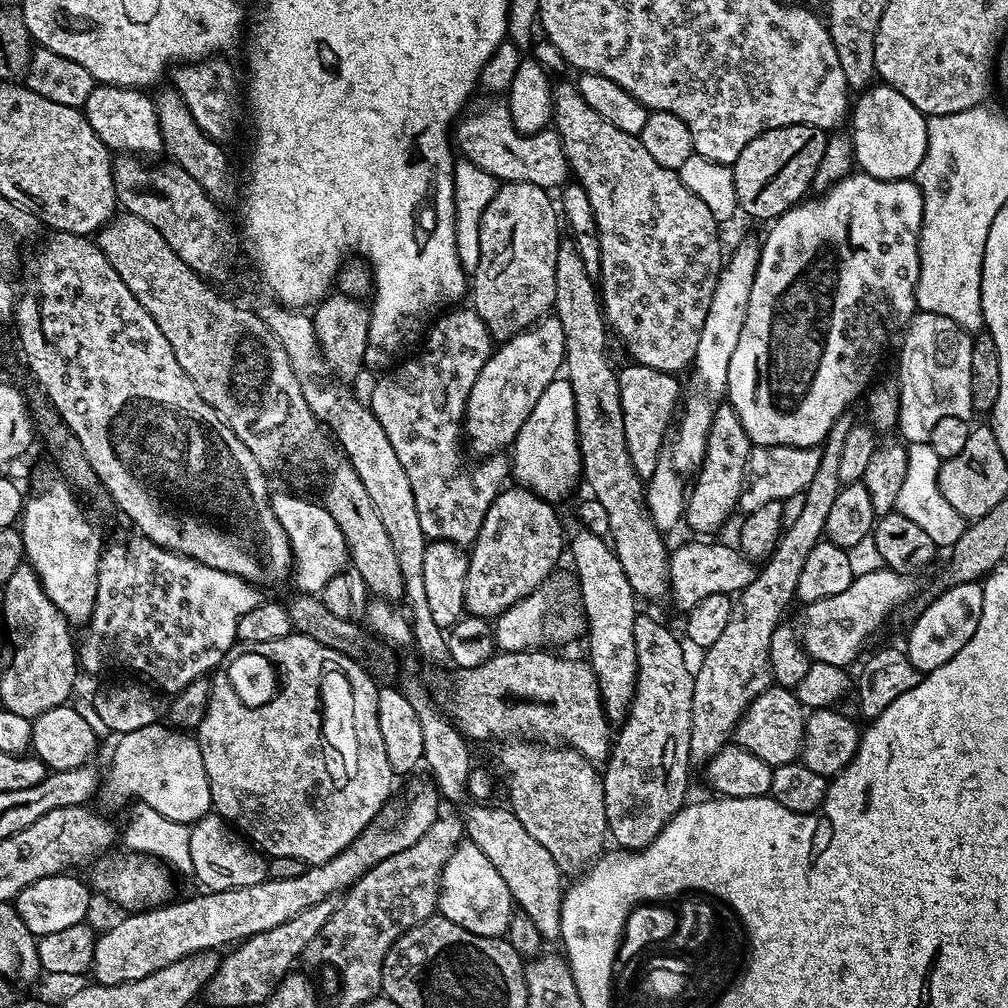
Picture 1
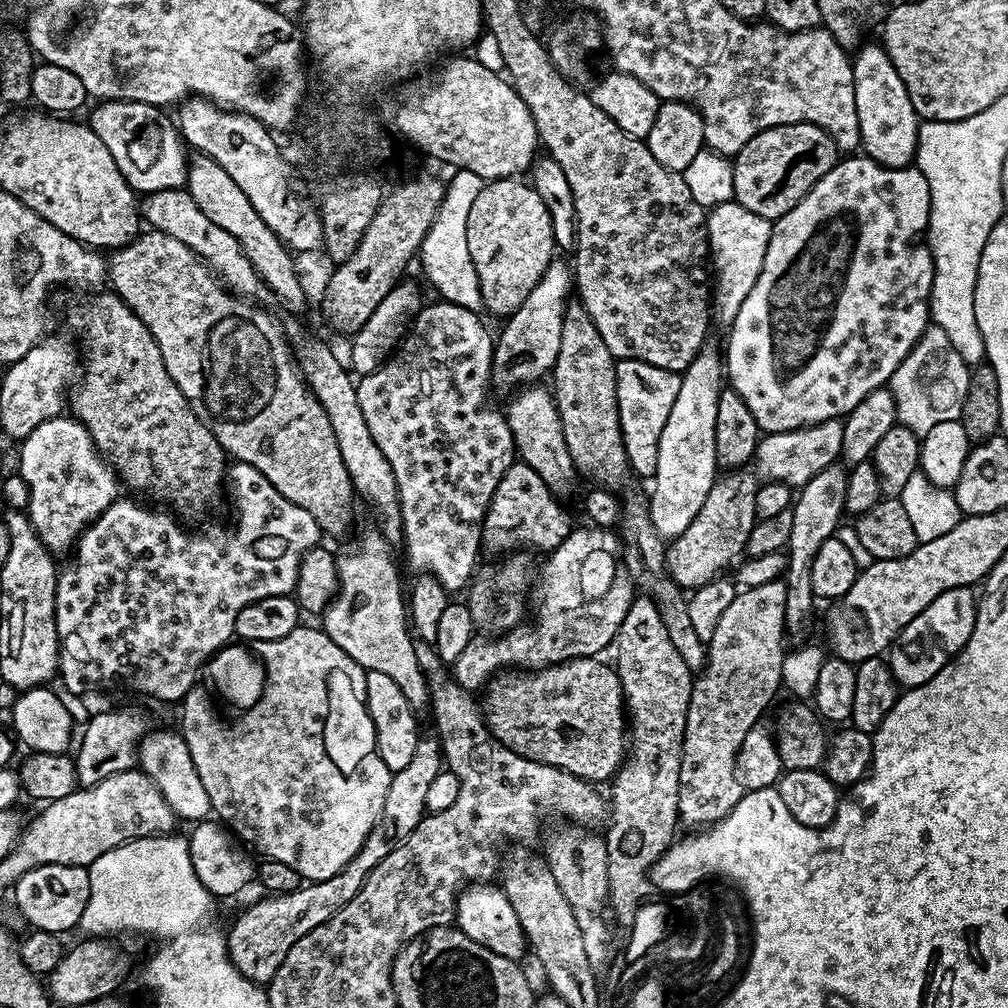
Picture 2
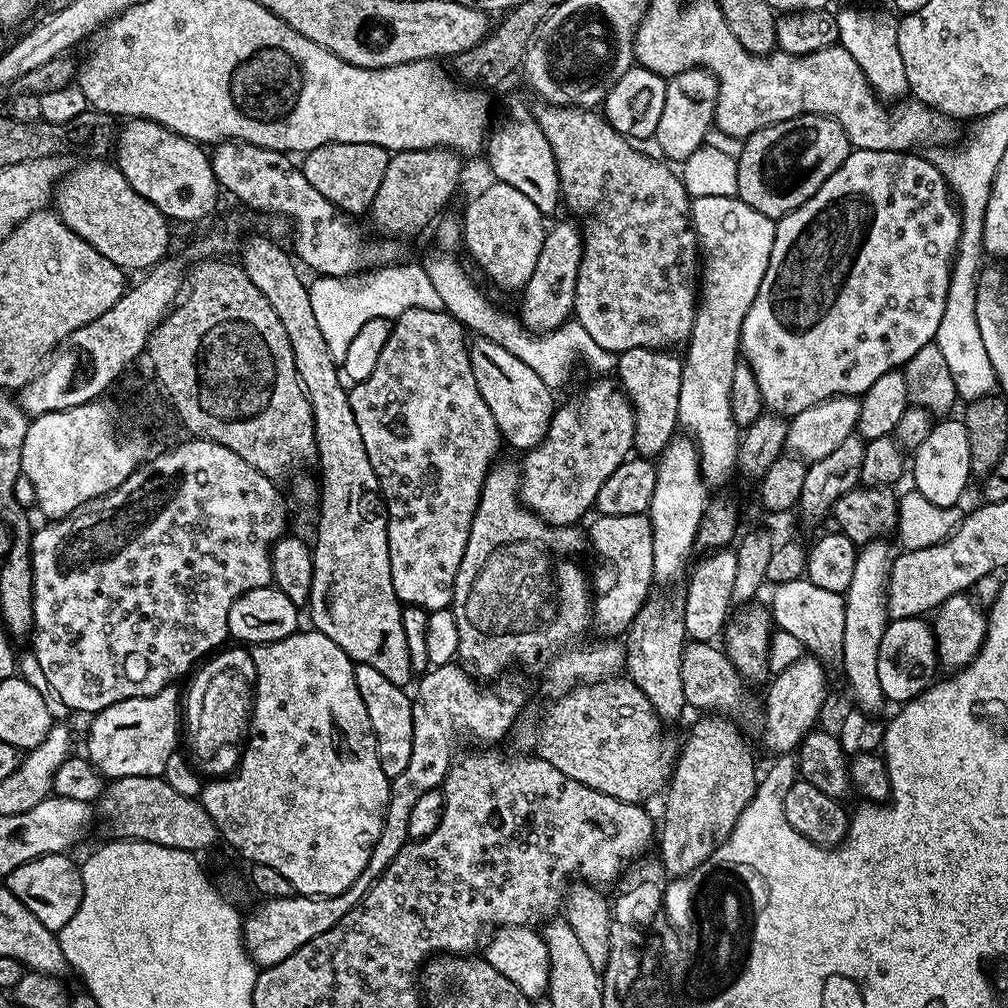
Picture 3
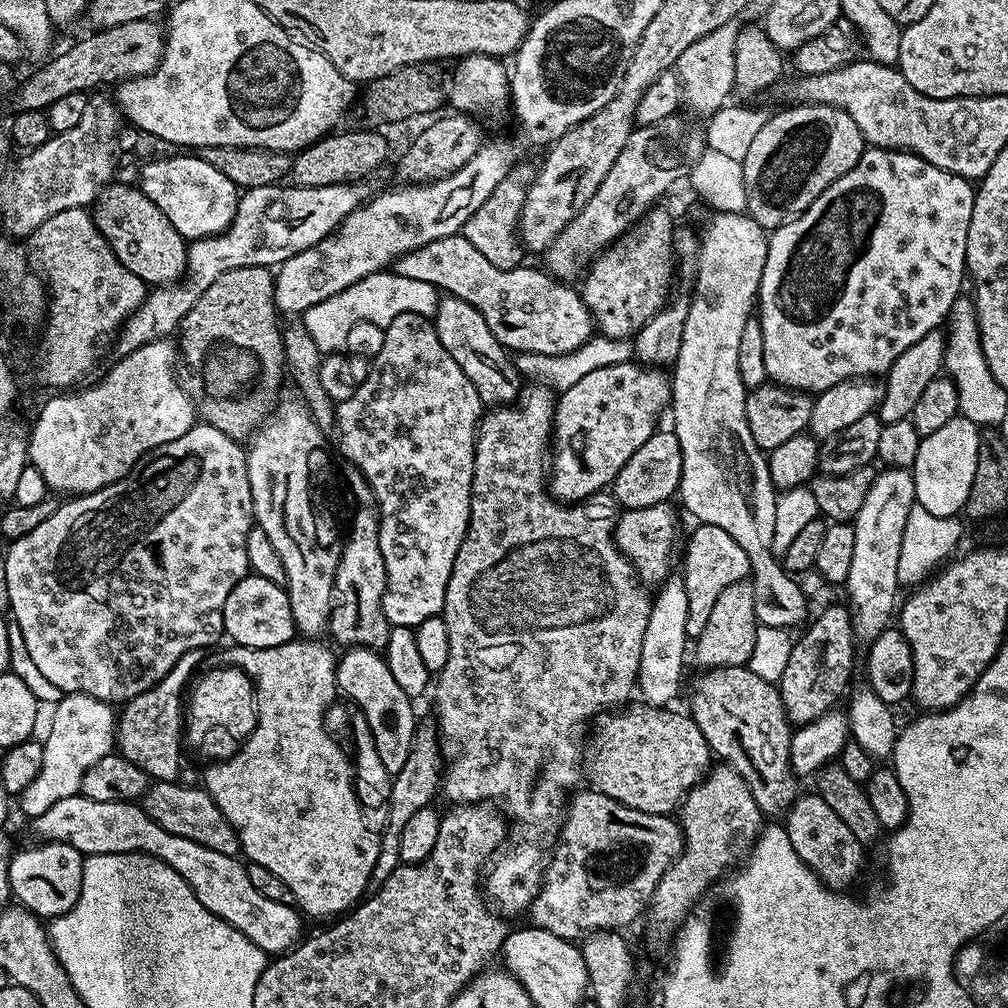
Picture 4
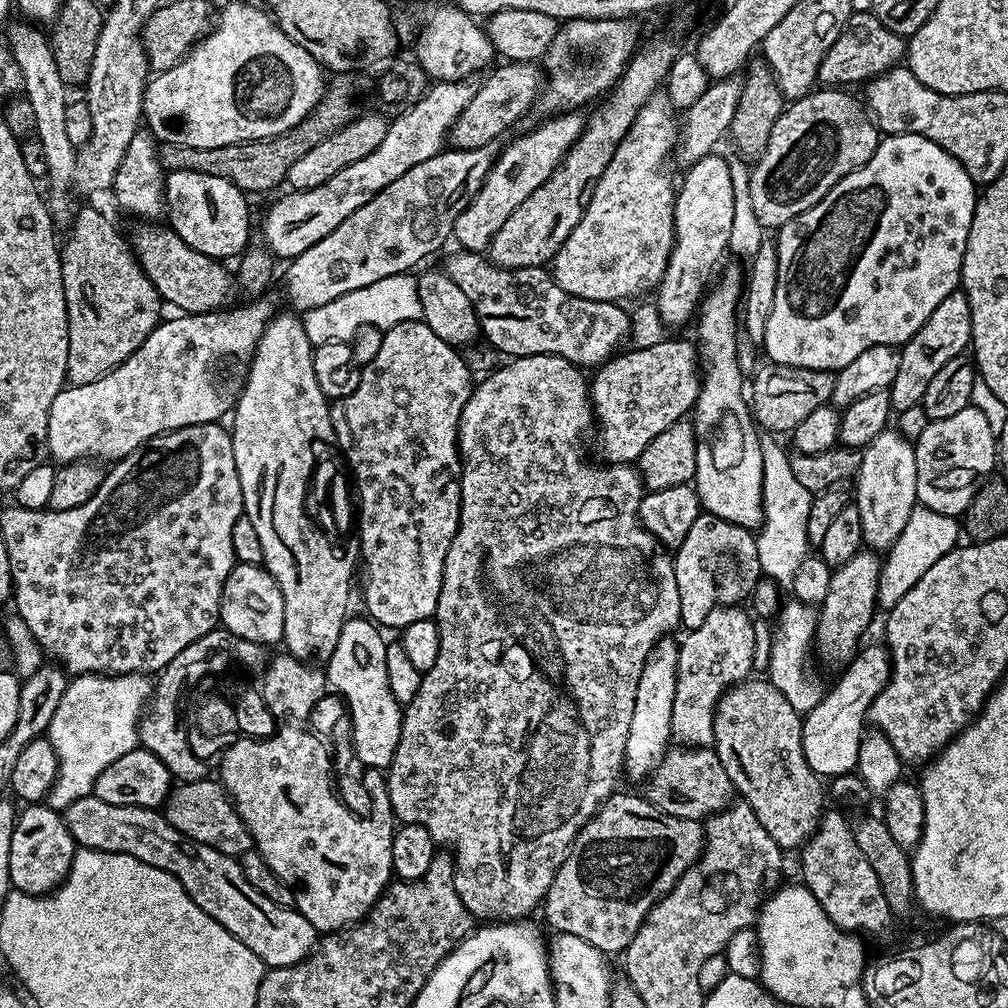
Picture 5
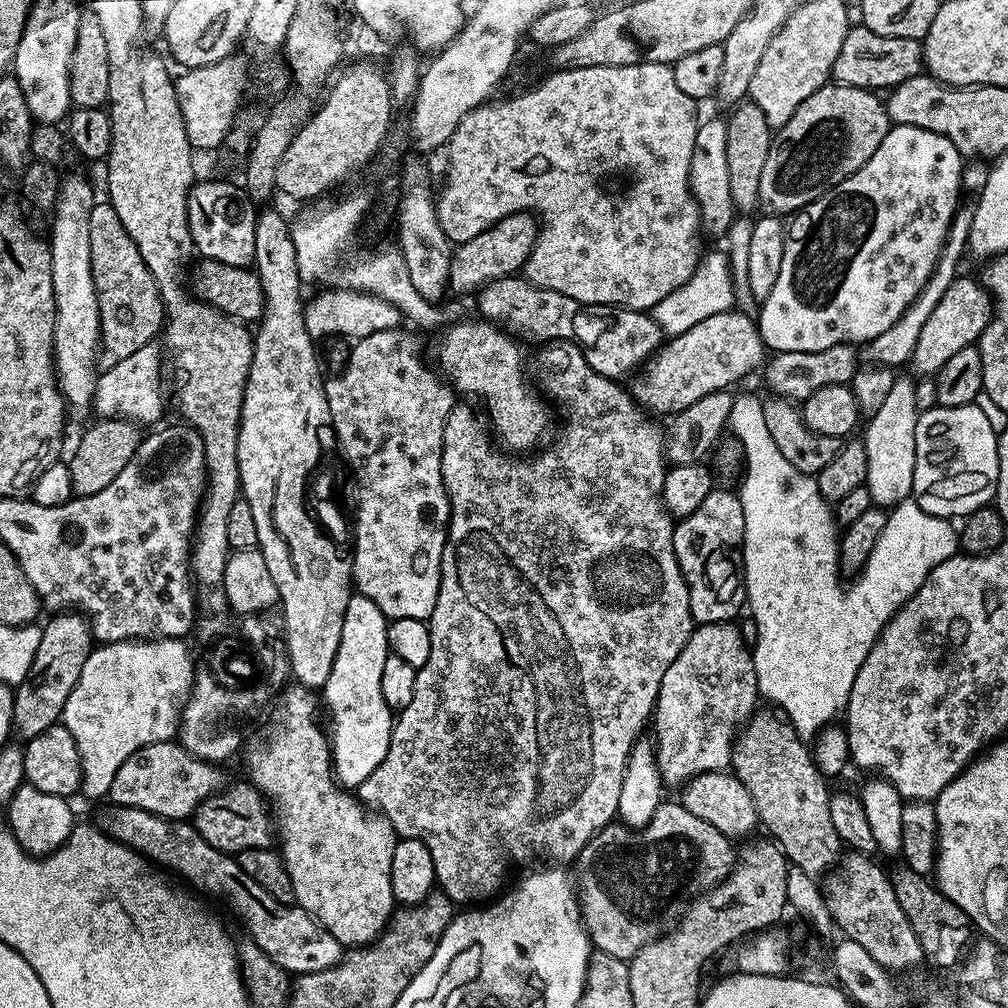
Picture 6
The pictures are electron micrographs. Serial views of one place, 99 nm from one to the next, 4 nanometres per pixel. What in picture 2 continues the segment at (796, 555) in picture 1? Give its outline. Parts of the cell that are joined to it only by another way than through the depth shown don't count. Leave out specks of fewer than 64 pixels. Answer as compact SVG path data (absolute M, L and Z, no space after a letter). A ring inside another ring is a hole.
M783 579L766 582L757 588L745 588L737 591L734 602L726 606L722 618L718 618L718 627L706 642L706 663L700 674L704 676L695 677L686 710L682 766L678 774L678 820L681 825L689 824L689 829L700 830L724 820L744 796L746 789L740 783L736 759L742 738L750 734L754 725L761 723L763 716L760 715L771 706L776 691L781 691L782 662L786 655L785 618L786 583Z

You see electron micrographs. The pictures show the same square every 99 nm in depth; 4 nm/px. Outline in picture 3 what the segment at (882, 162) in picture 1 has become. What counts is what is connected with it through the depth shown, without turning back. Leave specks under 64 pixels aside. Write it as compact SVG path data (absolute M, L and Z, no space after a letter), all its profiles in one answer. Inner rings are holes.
M844 8L837 16L834 16L834 25L838 30L839 45L847 50L847 53L854 58L854 62L858 62L859 69L866 76L873 91L881 99L896 100L908 92L908 83L902 54L898 51L899 19L895 13L888 12L864 8Z

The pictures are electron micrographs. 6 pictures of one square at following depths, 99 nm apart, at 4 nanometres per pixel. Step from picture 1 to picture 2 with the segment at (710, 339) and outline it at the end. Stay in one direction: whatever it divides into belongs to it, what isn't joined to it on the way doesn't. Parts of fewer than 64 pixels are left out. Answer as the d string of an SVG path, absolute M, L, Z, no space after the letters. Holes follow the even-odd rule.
M702 348L694 362L681 373L678 396L658 442L657 469L652 477L654 490L648 501L651 521L665 540L680 536L690 526L718 475L714 427L726 368L721 353L719 356L710 348Z

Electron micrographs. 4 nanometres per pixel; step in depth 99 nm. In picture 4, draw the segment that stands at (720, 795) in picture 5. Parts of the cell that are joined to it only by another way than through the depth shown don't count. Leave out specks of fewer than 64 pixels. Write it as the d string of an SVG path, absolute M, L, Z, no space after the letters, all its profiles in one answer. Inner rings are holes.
M632 702L601 715L594 724L596 741L593 744L591 741L586 748L586 780L592 783L589 785L595 791L606 794L606 798L614 798L622 802L622 806L630 806L646 814L666 816L675 813L694 785L708 775L714 757L712 748L706 738L702 738L702 730L698 730L691 715L670 711L667 707Z

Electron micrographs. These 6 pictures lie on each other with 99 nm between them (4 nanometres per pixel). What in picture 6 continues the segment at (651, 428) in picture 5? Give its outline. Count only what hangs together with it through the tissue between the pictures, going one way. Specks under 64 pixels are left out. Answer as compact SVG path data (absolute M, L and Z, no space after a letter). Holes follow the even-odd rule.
M736 311L714 314L684 334L661 343L660 349L648 357L648 363L631 381L630 391L637 404L652 414L675 414L694 406L694 402L706 398L706 394L723 392L739 385L744 374L757 371L766 360L764 339L760 337L757 321L753 317L751 320L744 312Z

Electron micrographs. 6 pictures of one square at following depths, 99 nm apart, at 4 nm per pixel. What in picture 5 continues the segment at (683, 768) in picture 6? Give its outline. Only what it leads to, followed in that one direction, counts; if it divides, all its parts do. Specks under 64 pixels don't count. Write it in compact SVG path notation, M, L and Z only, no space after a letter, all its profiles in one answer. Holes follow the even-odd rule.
M721 606L710 610L710 615L702 626L691 629L685 640L679 641L677 662L677 693L674 696L672 737L677 745L690 748L706 748L714 738L714 714L716 703L735 684L743 684L753 675L756 664L756 639L754 638L754 620L740 606Z

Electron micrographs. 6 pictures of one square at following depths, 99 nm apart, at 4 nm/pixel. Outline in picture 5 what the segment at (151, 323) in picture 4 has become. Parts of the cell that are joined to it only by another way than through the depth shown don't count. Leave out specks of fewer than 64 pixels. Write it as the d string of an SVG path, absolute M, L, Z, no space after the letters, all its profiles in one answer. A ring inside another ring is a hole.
M441 80L433 83L418 102L403 109L397 115L400 117L389 123L386 138L382 138L382 142L378 142L378 147L370 150L370 154L366 154L366 158L358 158L358 162L350 162L350 166L346 166L346 170L338 170L338 174L334 174L334 178L322 182L322 186L292 190L287 193L289 196L274 201L264 216L265 241L263 240L273 257L280 259L281 256L284 262L288 262L293 257L302 254L304 250L309 250L310 246L314 246L316 242L330 234L340 222L345 221L350 214L353 214L354 210L366 205L366 202L386 189L390 182L394 182L396 178L405 174L406 170L411 170L420 162L438 155L445 145L446 137L451 133L452 123L456 121L462 110L466 110L466 106L470 102L474 91L473 85L470 85L471 83L463 80Z

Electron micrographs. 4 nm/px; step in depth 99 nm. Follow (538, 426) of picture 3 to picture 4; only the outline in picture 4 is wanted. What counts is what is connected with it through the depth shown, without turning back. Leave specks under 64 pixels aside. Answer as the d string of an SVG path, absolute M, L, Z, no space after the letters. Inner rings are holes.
M441 295L434 323L442 346L446 346L450 358L454 358L458 366L462 366L462 374L466 374L466 378L474 382L485 405L508 406L515 401L512 399L516 395L516 399L521 395L522 377L516 368L515 359L510 355L509 349L500 344L498 338L494 338L490 326L486 326L486 318L481 312L474 310L470 302L457 296Z

